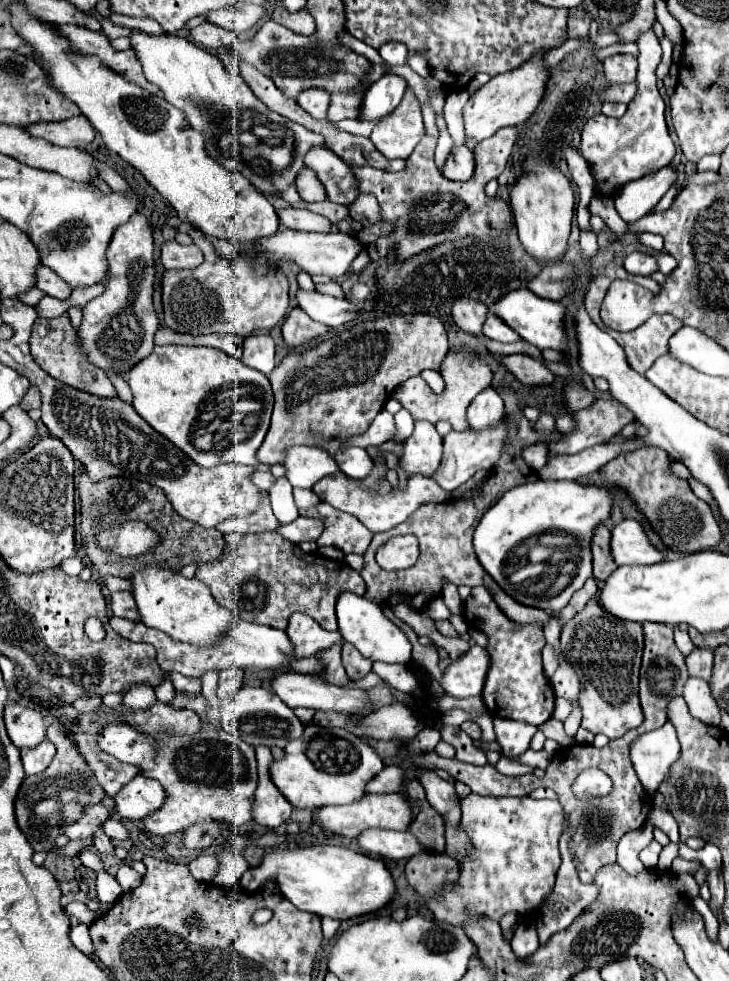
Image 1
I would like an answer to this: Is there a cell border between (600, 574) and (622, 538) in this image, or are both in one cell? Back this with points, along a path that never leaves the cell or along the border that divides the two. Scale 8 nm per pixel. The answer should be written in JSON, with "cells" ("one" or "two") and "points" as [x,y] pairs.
{"cells":"two","points":[[611,527],[611,554],[613,555],[613,558],[615,559],[615,562],[618,564],[618,566]]}

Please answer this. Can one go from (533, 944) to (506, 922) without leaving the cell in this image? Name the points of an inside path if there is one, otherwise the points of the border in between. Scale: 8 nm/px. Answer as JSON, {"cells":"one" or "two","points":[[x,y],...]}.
{"cells":"two","points":[[510,943],[513,939],[516,927],[522,919]]}

